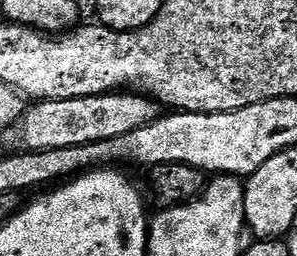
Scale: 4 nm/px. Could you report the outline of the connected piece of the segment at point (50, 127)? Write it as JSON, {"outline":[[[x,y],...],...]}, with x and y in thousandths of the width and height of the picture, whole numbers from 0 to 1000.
{"outline":[[[391,352],[337,375],[232,383],[229,391],[138,391],[108,402],[61,473],[64,547],[98,594],[286,570],[367,539],[407,539],[407,523],[448,523],[475,492],[502,492],[542,449],[532,391],[468,352]]]}

